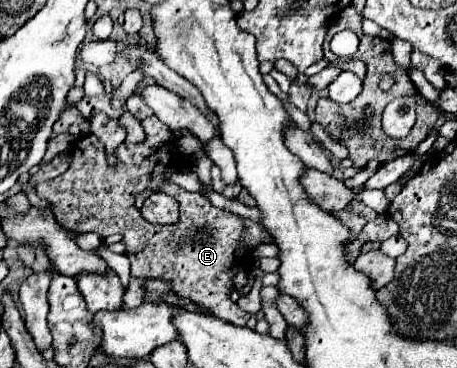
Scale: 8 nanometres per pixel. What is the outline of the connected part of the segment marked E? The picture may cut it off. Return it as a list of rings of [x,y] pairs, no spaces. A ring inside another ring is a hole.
[[[157,116],[145,118],[141,124],[147,140],[143,144],[123,142],[115,152],[115,166],[107,164],[105,148],[95,134],[83,136],[75,144],[69,170],[53,180],[37,184],[37,194],[55,208],[55,220],[59,220],[67,230],[109,236],[113,234],[113,226],[119,226],[117,232],[123,234],[123,244],[127,246],[127,256],[131,260],[131,280],[123,296],[125,308],[137,308],[143,302],[145,280],[165,280],[171,282],[171,290],[175,294],[199,302],[213,310],[217,318],[227,322],[247,322],[251,314],[243,312],[229,300],[229,292],[233,290],[233,252],[243,236],[241,218],[211,206],[199,192],[187,192],[175,184],[165,184],[163,178],[179,172],[185,166],[185,158],[179,156],[177,148],[169,140],[171,130],[163,126]],[[147,186],[161,186],[161,192],[179,202],[181,218],[177,224],[153,226],[143,220],[141,212],[135,208],[135,196]]]

